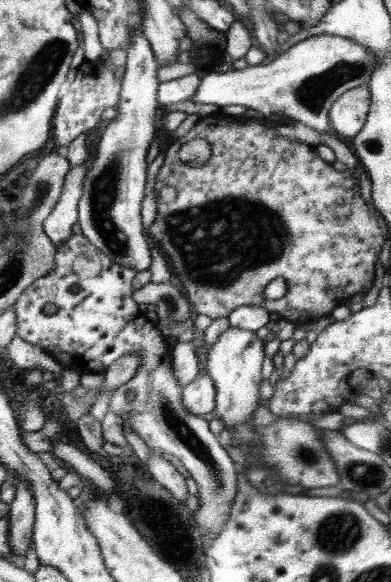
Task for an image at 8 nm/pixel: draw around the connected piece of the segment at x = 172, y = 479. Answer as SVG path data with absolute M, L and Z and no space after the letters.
M151 449L147 465L152 479L155 479L166 491L170 491L178 501L186 501L189 493L185 477L166 458Z

